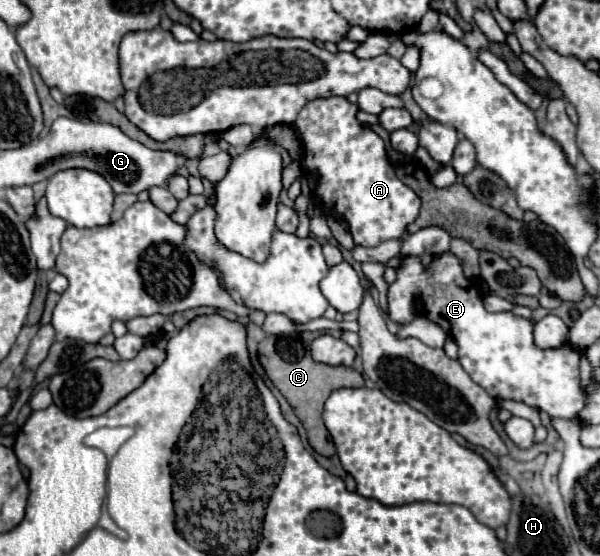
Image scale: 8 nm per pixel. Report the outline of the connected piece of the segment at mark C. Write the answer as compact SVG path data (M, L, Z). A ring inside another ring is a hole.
M276 335L276 337L264 337L258 343L258 359L274 383L274 387L286 397L290 407L294 407L296 417L302 421L306 433L308 433L308 443L318 451L320 455L334 455L334 443L330 439L330 433L322 421L322 407L328 395L336 389L342 387L362 387L364 379L358 371L352 367L330 367L330 365L320 365L312 361L310 351L304 343L300 343L300 337L296 335ZM300 353L304 353L300 357Z

